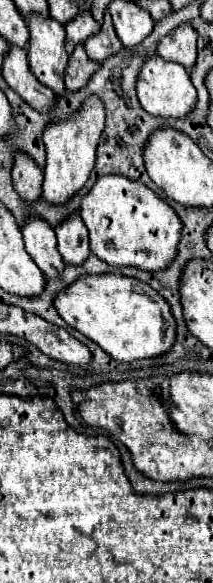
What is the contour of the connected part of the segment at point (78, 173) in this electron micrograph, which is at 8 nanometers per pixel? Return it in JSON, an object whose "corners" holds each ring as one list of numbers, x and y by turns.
{"corners":[[90,97,76,115,46,127,44,131,46,167,44,167,42,199,48,205,64,205,82,191,84,183,88,181,94,169,96,145,98,145,98,137,102,129,104,129,104,107,98,101,98,97]]}

